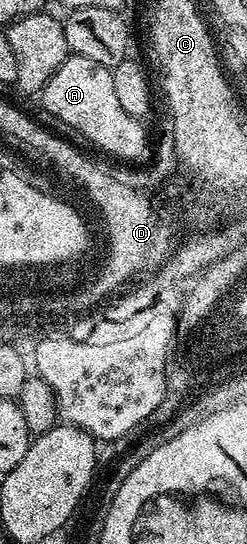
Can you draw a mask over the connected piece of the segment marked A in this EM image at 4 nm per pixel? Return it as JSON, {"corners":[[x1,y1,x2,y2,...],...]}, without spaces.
{"corners":[[68,55,65,62,45,82,41,93,43,108,55,120,60,120,67,128,72,128,79,136,84,136,95,148,116,156,119,162,143,160,153,152,152,141,147,141,147,132,143,120,137,120,125,114,121,102,117,99,117,89,113,86,112,69,101,66,89,58]]}

